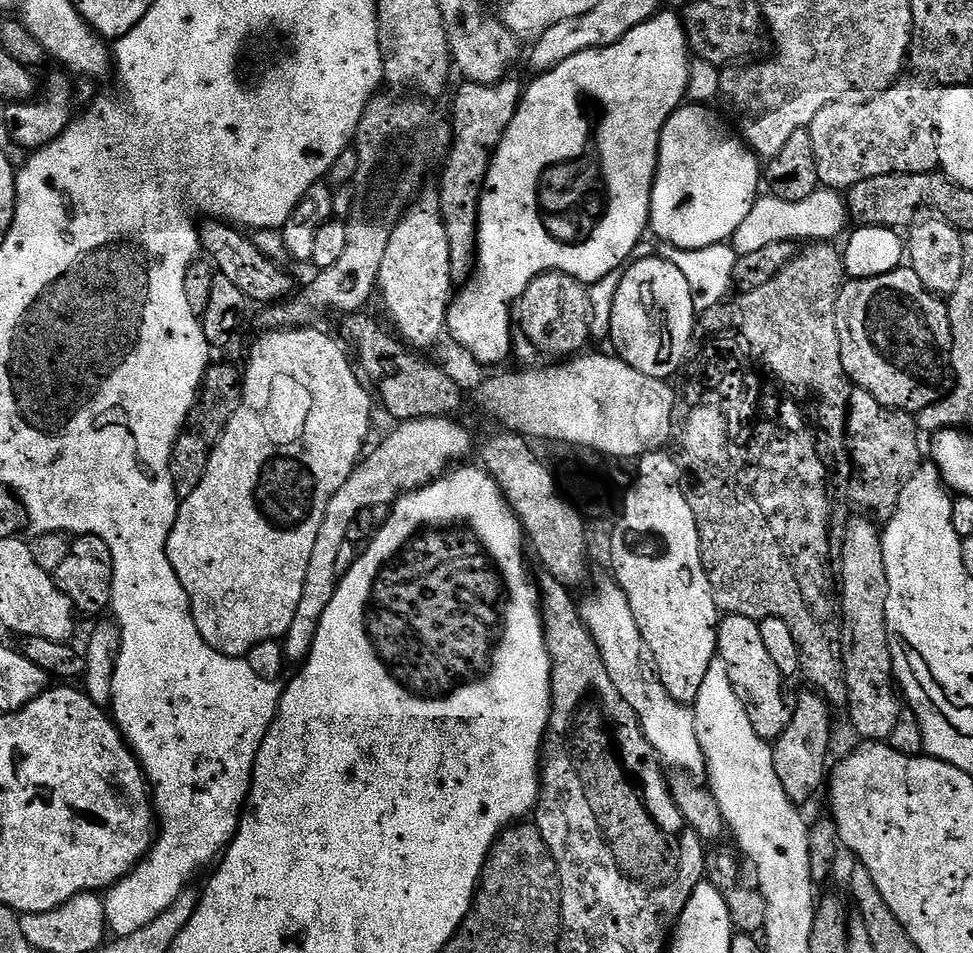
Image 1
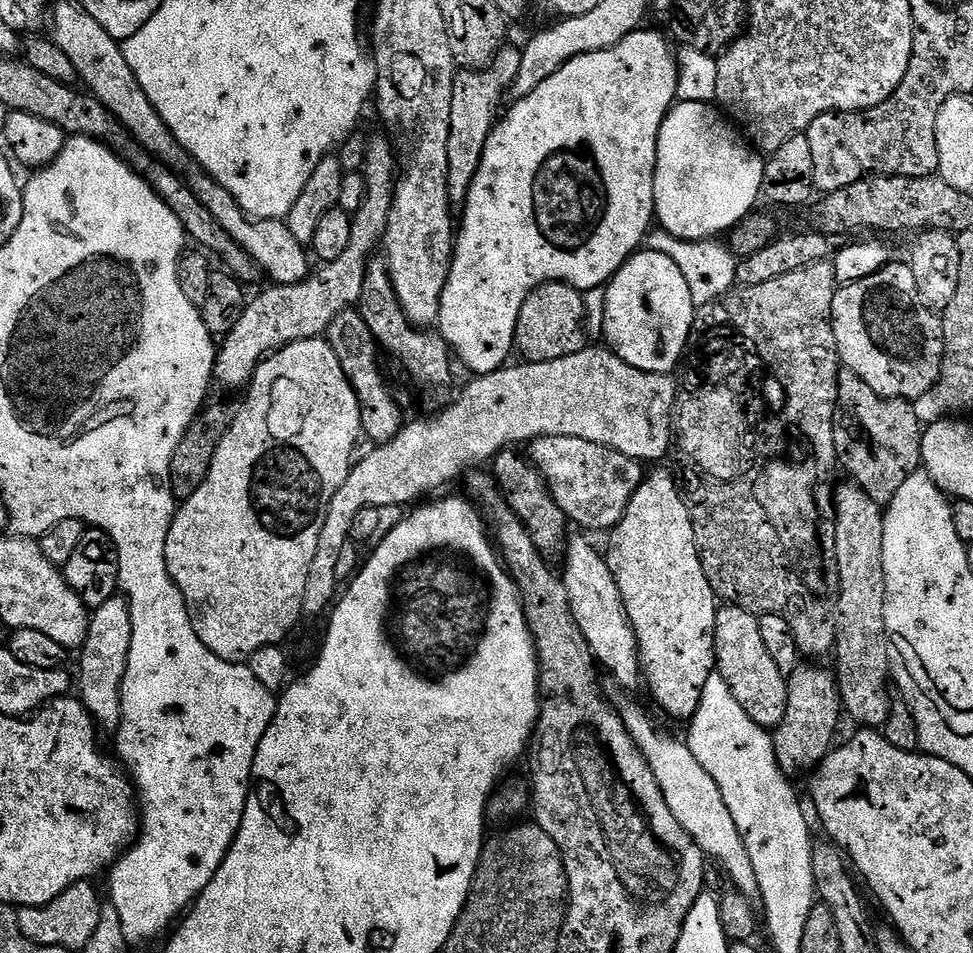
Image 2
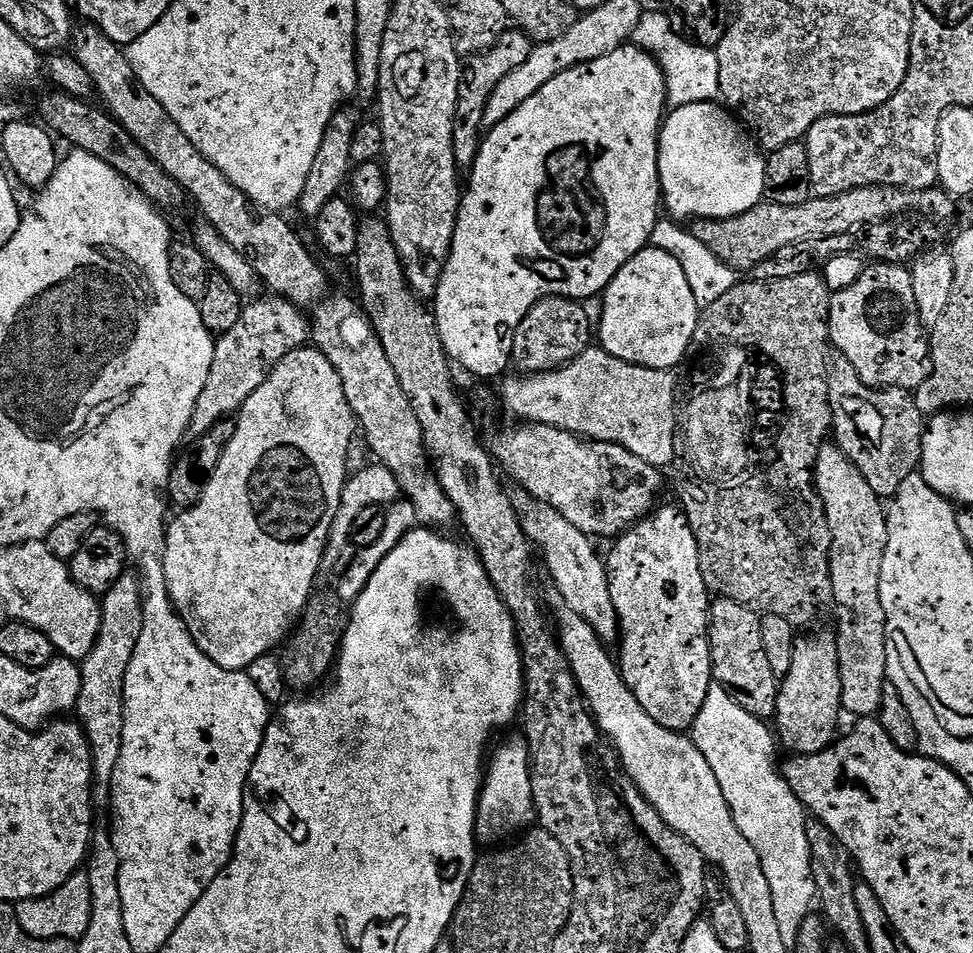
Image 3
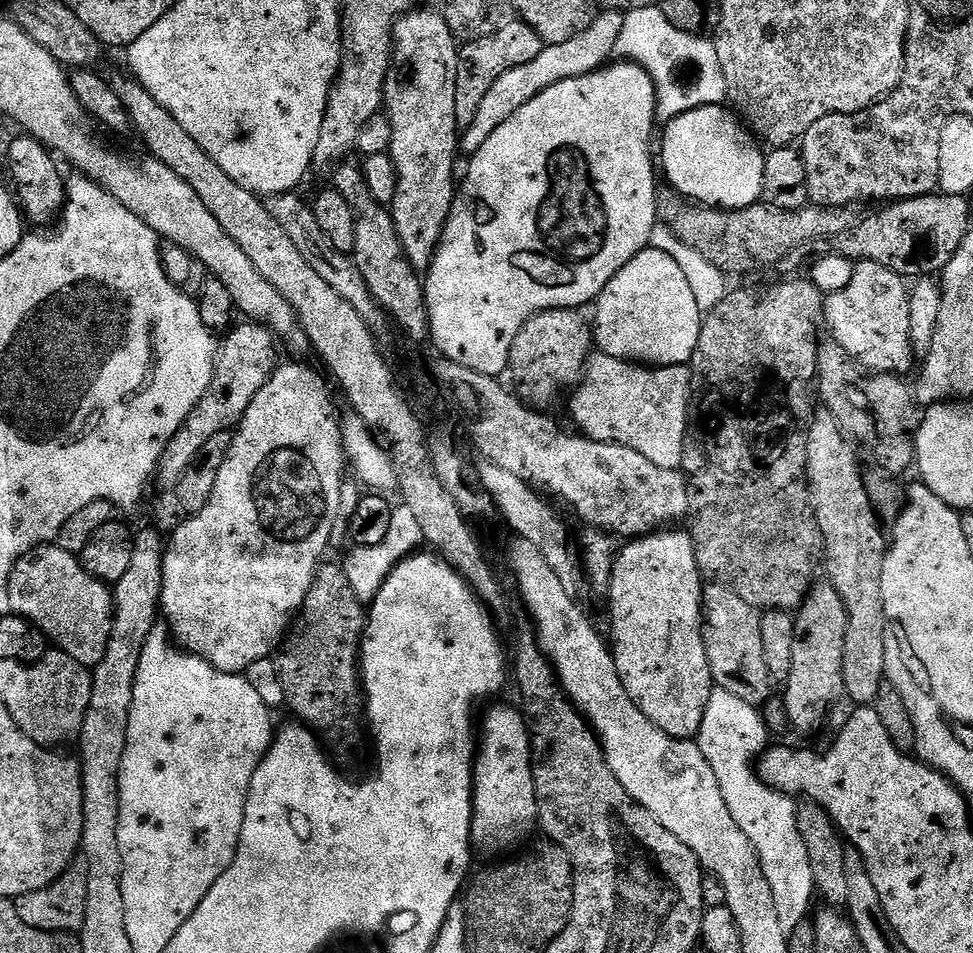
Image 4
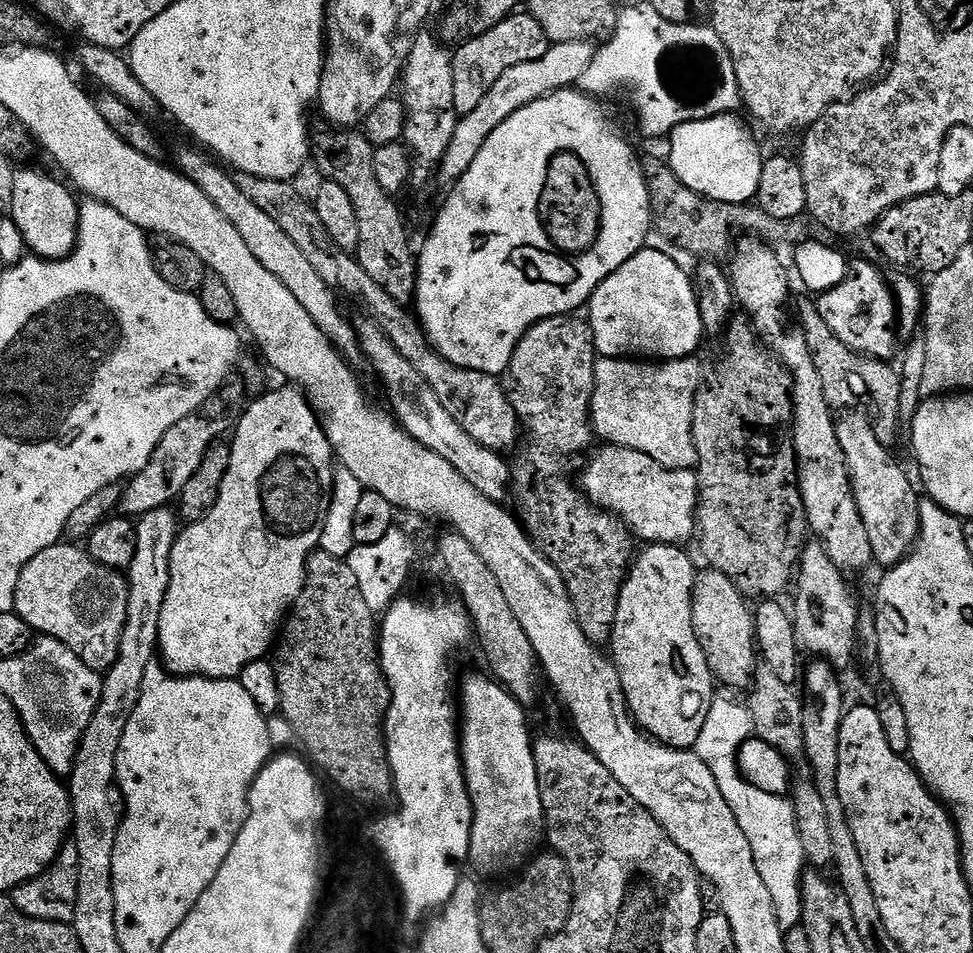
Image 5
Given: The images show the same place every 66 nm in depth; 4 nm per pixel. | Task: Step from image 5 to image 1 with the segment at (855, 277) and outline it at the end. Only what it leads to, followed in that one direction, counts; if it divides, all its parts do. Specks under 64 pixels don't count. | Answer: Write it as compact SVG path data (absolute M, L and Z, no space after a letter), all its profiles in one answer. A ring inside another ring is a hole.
M911 266L895 268L890 274L861 280L849 279L836 303L836 325L840 335L840 357L844 373L859 391L869 394L882 406L915 414L938 402L950 384L952 331L947 303L922 286L922 278Z

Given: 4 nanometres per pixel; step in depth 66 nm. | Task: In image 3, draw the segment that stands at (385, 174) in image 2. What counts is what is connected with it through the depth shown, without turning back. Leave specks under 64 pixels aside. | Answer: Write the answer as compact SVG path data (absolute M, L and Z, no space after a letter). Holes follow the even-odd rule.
M275 294L265 295L265 300L245 303L242 318L231 330L216 340L214 362L210 366L210 378L198 394L194 414L188 423L187 435L195 438L219 422L235 417L240 407L266 382L268 375L296 348L305 347L310 340L310 320L297 304Z

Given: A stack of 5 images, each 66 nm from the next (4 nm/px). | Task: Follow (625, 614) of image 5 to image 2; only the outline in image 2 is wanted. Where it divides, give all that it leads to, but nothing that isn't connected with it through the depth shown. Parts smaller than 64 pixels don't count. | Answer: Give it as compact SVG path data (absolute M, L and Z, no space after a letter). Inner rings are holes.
M649 471L645 475L634 498L628 503L623 518L607 537L606 559L610 574L614 574L614 582L618 582L628 622L636 635L643 683L646 688L648 684L653 702L666 715L688 722L702 702L702 690L706 690L706 682L716 672L714 626L718 599L703 574L695 546L694 526L691 525L686 502L680 497L677 481L677 477L672 477L668 472Z

